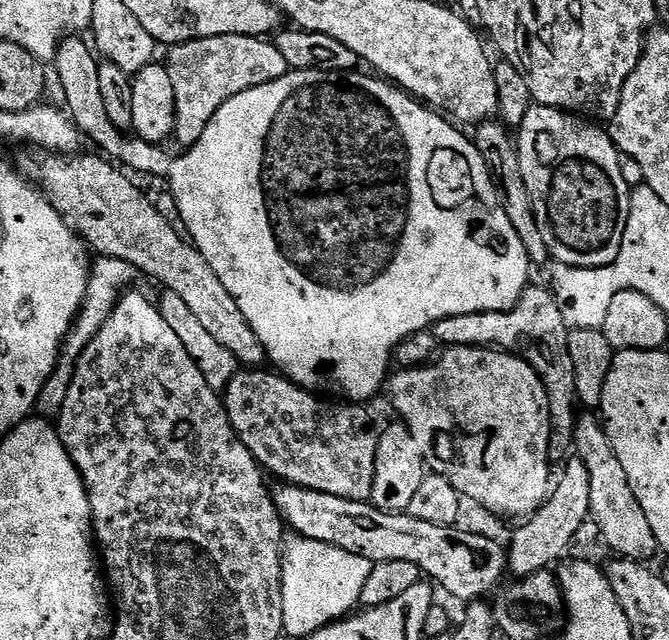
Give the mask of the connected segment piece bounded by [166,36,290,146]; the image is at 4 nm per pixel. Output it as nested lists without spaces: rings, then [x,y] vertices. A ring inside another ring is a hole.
[[[215,36],[201,40],[188,40],[184,44],[174,44],[167,49],[166,67],[170,74],[170,82],[174,82],[174,98],[176,99],[176,131],[175,143],[191,146],[202,138],[206,126],[218,114],[218,110],[230,98],[250,90],[254,86],[262,86],[266,82],[274,82],[290,71],[282,50],[278,50],[271,39],[258,36]]]

